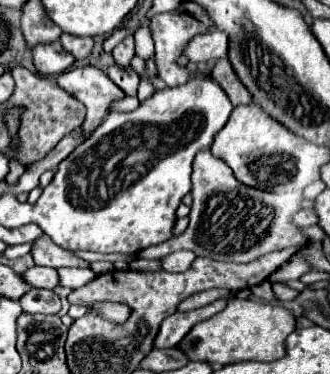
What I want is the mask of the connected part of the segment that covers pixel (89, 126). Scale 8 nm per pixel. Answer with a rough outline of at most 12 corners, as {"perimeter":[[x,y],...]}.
{"perimeter":[[93,66],[63,72],[57,84],[87,108],[85,138],[125,98]]}

